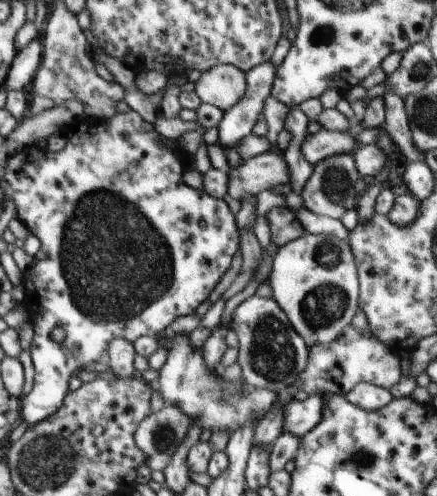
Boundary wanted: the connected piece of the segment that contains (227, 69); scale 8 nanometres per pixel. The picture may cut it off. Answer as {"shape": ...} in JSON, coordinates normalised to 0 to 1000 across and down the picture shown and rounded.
{"shape":[[[526,129],[492,131],[460,147],[444,183],[465,208],[522,224],[561,194],[563,147]]]}

